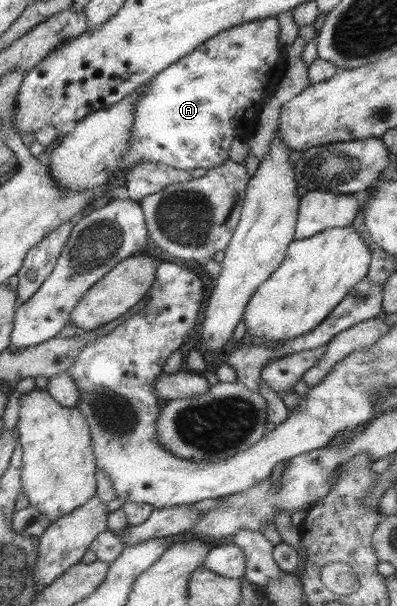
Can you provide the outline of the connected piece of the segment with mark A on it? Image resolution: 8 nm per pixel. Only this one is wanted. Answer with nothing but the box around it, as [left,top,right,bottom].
[108,17,279,192]

